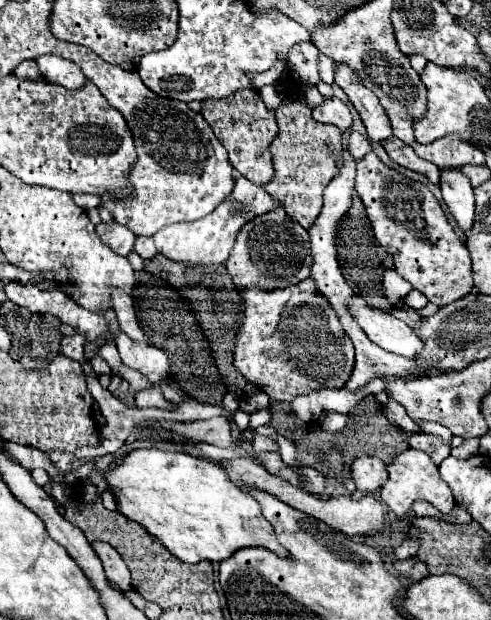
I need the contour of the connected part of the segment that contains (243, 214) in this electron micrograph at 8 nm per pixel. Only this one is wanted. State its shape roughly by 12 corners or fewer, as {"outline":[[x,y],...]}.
{"outline":[[248,178],[196,222],[154,234],[174,262],[222,264],[242,226],[282,204]]}

